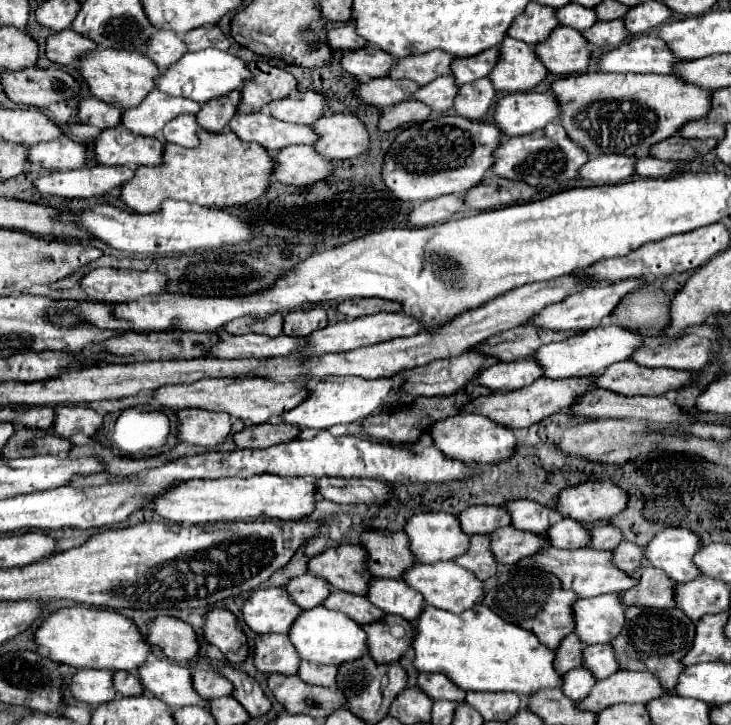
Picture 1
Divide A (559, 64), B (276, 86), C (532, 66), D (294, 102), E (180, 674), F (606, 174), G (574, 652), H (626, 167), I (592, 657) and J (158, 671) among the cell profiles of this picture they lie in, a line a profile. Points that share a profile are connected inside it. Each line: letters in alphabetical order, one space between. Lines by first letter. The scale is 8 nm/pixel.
A
B
C
D
E J
F H
G
I

